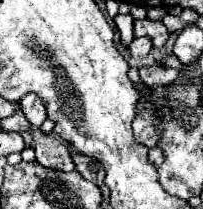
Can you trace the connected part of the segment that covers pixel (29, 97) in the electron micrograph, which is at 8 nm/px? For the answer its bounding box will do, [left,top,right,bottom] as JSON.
[19,93,47,127]

